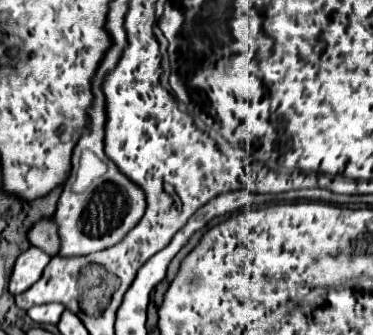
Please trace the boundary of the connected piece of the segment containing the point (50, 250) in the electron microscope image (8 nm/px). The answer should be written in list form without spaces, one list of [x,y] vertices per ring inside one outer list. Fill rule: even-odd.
[[[54,217],[50,219],[42,219],[42,223],[34,223],[34,227],[30,227],[30,245],[44,249],[50,257],[58,255],[58,227],[54,223]]]

